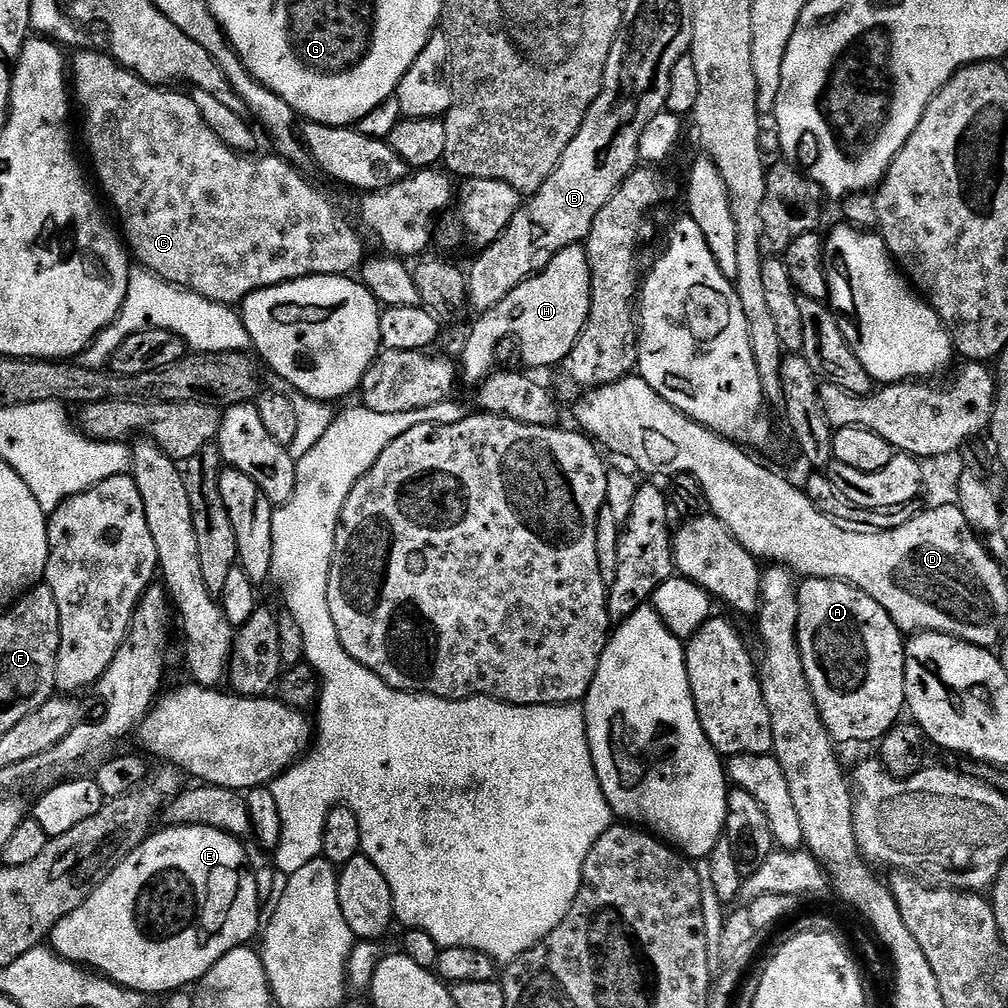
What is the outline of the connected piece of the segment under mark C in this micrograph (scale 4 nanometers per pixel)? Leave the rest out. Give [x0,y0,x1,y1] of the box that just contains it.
[70,52,366,306]

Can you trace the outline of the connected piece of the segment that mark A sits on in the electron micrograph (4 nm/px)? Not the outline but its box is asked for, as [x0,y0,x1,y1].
[796,579,905,745]

